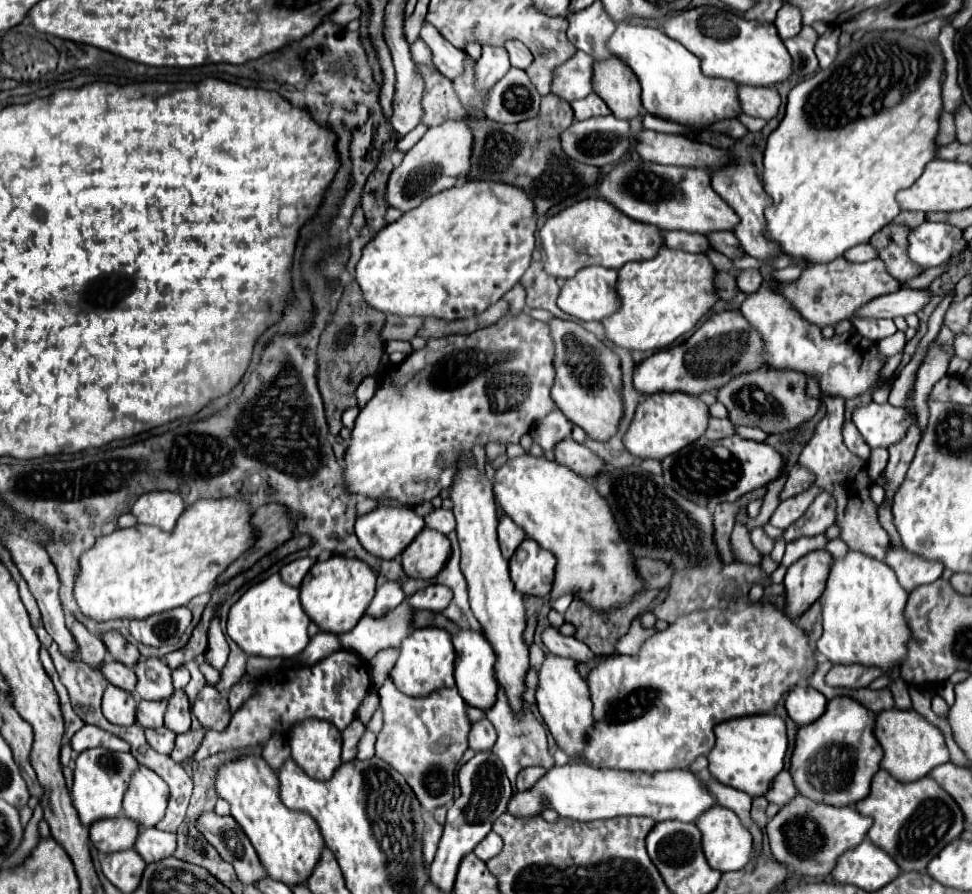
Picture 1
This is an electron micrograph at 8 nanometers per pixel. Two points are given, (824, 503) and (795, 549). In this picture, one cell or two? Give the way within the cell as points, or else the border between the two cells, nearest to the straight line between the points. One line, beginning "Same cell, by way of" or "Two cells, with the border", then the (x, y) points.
Two cells, with the border (787, 542), (794, 541), (799, 537), (812, 537), (815, 535), (825, 533)

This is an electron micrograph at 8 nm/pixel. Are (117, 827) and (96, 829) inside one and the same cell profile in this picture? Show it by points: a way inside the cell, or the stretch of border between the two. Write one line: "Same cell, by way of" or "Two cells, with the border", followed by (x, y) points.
Same cell, by way of (106, 829)

